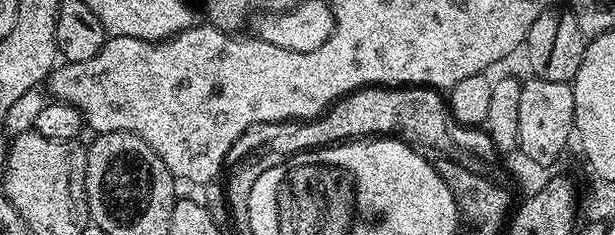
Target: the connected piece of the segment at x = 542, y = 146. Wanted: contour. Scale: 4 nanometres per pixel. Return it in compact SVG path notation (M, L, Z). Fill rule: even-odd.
M534 77L528 78L522 84L521 101L518 106L517 137L519 138L518 150L528 157L533 157L546 165L553 164L555 158L567 147L567 142L572 142L575 129L575 102L573 101L573 86L571 83L558 83L545 81Z

